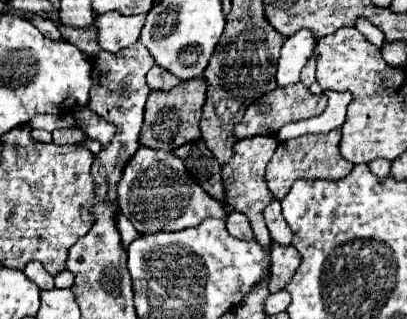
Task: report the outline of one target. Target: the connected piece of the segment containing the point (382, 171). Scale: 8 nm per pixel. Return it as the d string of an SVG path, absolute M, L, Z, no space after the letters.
M374 159L368 167L370 167L372 173L378 175L378 177L386 177L386 175L390 173L390 161L386 161L386 159Z

